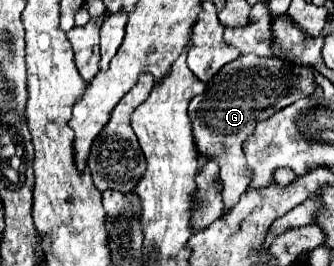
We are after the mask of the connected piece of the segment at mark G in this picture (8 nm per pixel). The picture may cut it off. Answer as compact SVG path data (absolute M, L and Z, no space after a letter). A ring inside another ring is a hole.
M241 55L233 63L225 65L215 75L215 95L213 81L207 83L207 89L197 95L189 105L189 117L193 121L193 137L199 151L211 161L221 165L223 179L223 201L227 213L237 205L241 193L249 189L251 173L245 165L245 155L241 151L241 143L253 133L255 125L269 119L279 109L291 105L297 99L309 97L315 89L313 67L299 65L295 71L289 63L279 59L265 59L257 55Z

